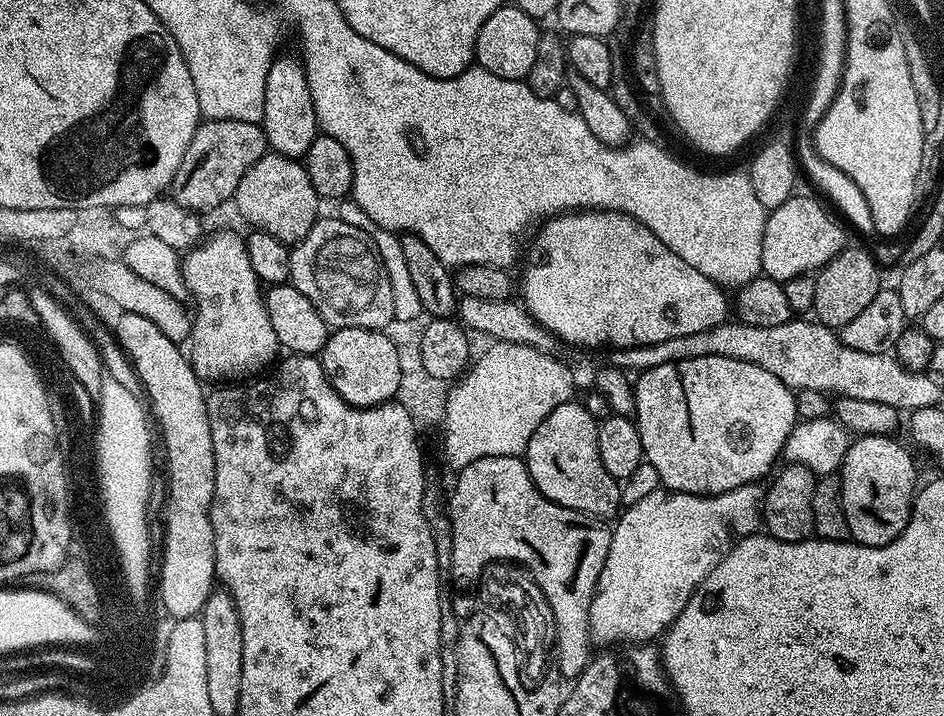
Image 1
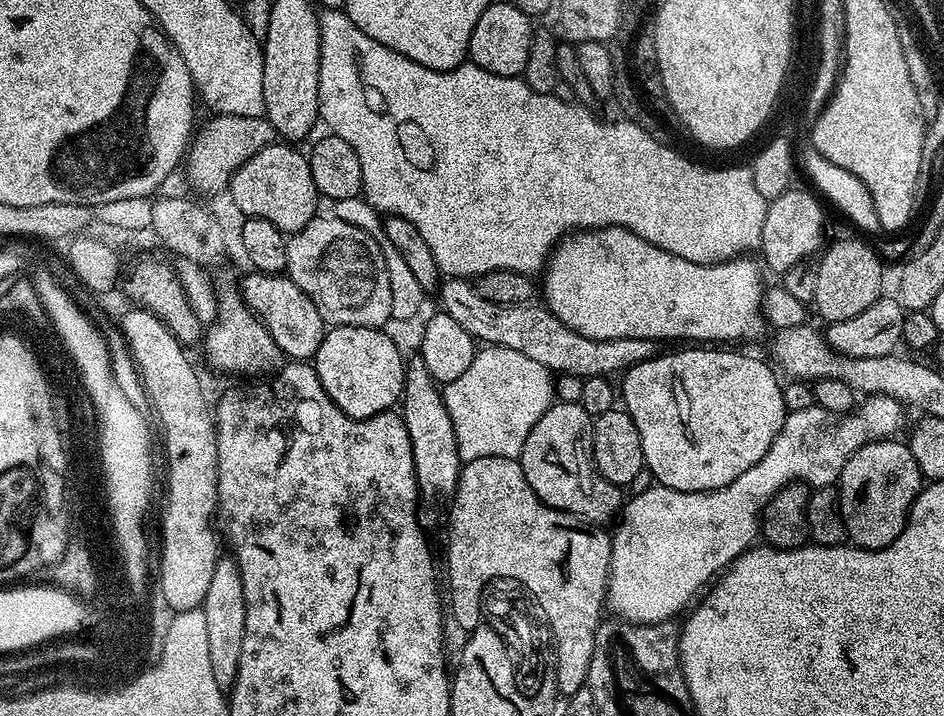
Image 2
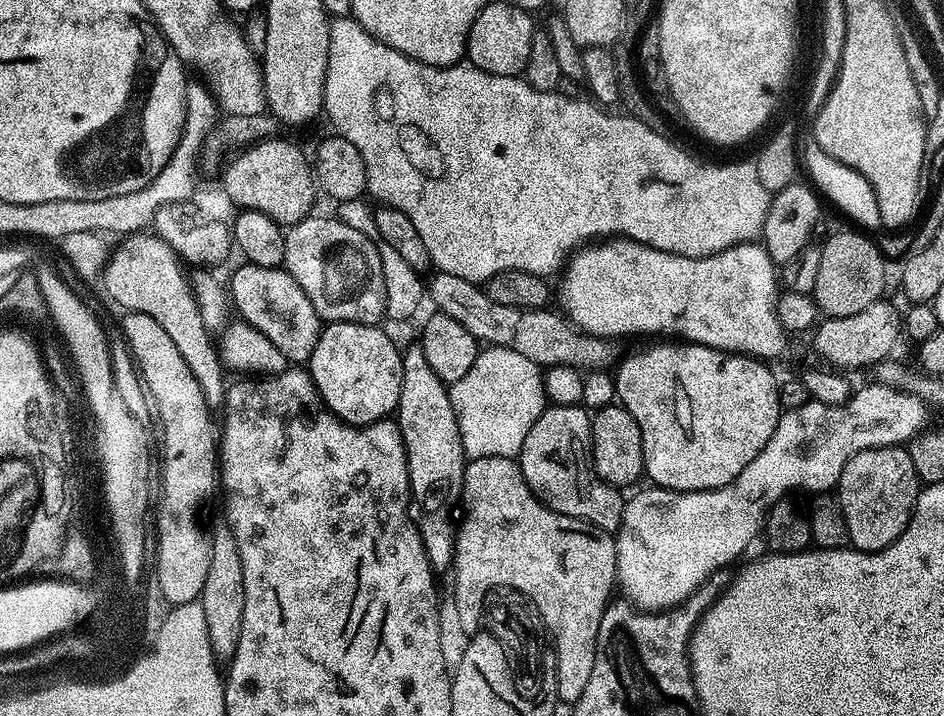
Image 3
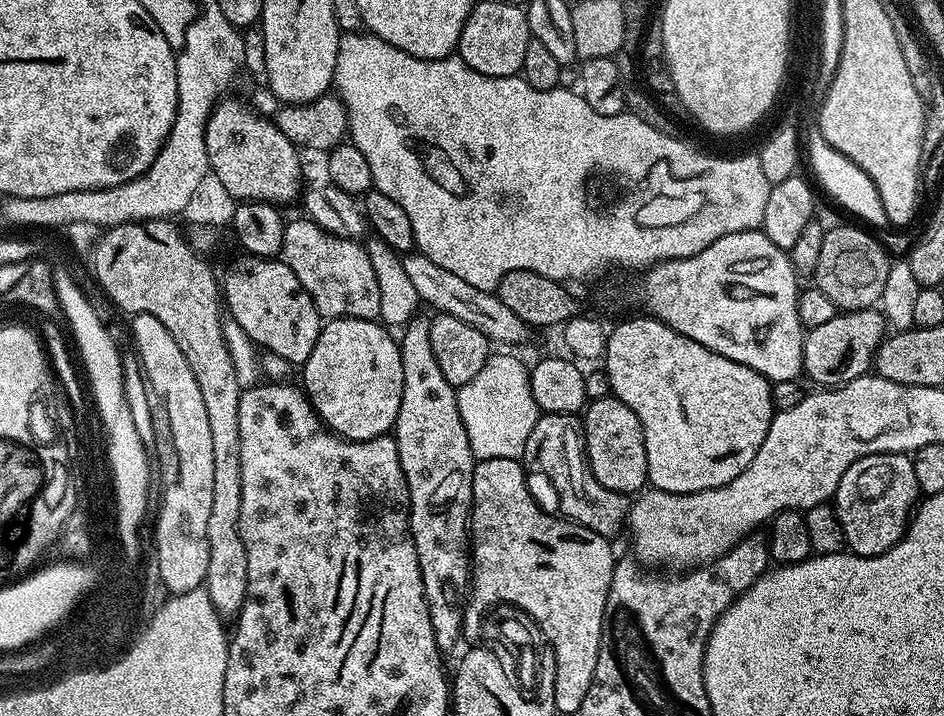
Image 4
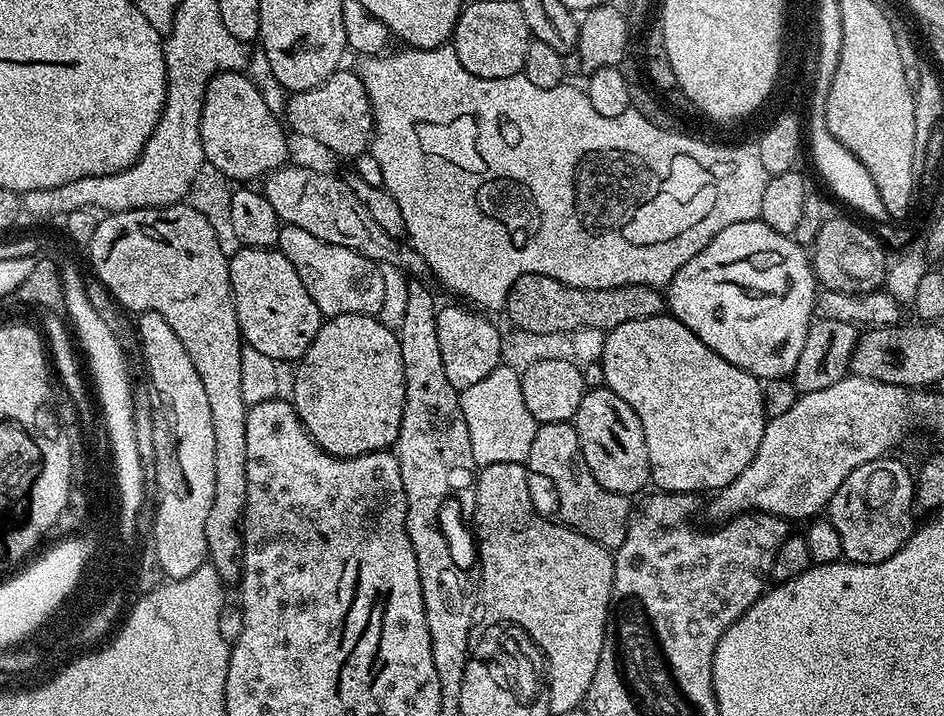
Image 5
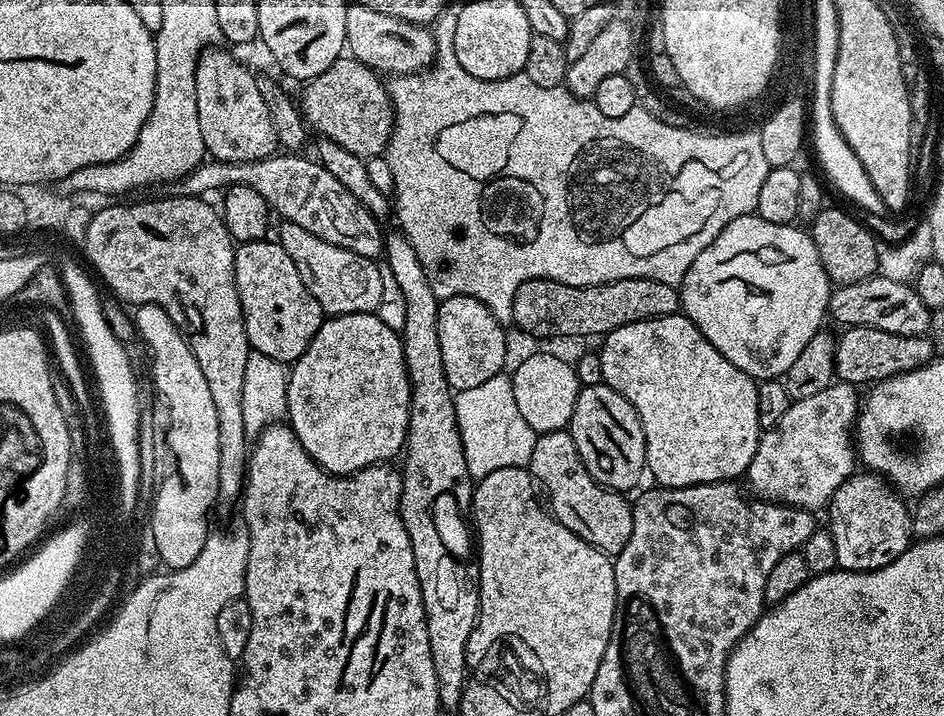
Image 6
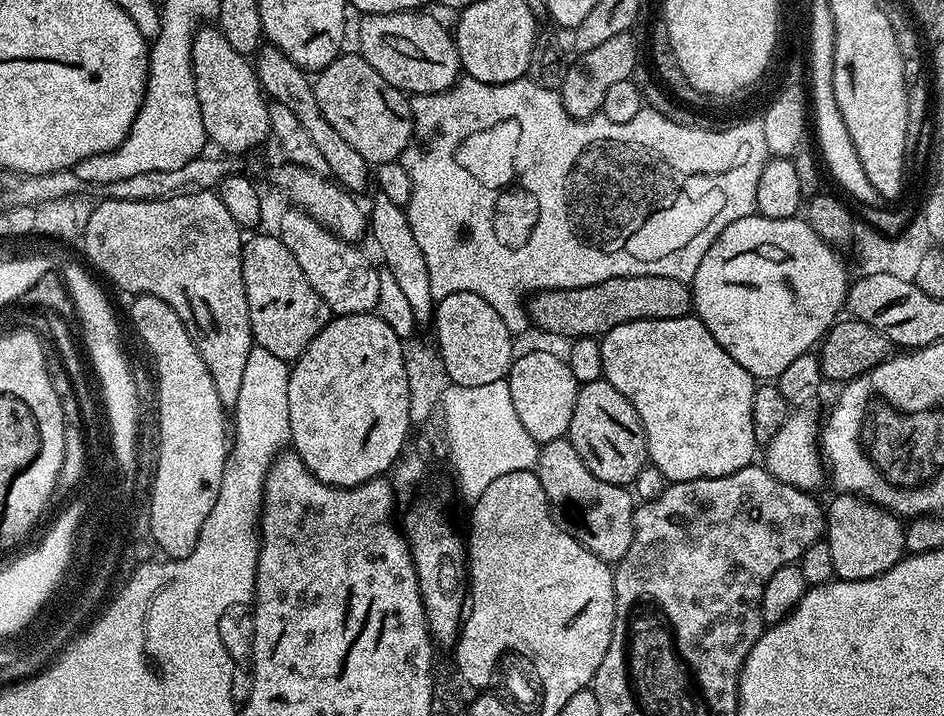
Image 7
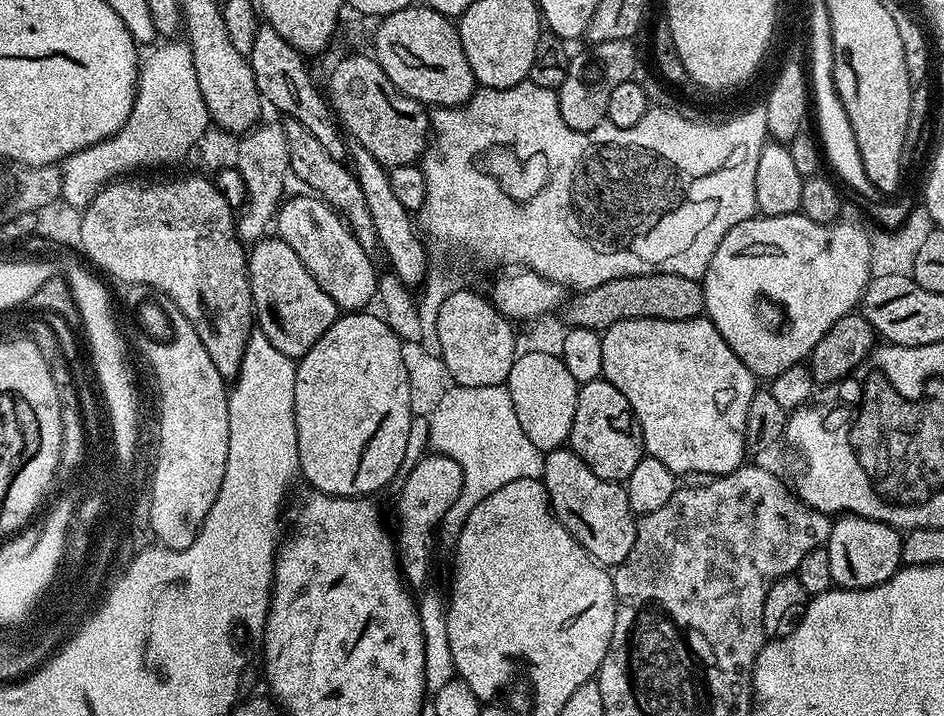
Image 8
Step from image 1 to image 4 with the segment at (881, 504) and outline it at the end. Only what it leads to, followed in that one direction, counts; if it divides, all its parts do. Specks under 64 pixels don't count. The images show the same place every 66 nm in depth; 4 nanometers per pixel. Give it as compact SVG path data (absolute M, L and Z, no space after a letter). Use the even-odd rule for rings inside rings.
M879 452L858 458L842 474L834 507L846 534L846 545L858 556L880 556L904 536L921 495L912 456L902 452Z

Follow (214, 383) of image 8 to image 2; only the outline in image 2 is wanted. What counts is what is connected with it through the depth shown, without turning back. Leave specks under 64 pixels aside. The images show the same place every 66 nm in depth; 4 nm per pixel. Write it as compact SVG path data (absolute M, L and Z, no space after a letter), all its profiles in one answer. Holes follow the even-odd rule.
M136 306L131 309L124 317L118 320L118 325L125 336L125 342L128 344L128 352L132 356L134 362L139 362L140 368L144 368L144 381L148 384L148 392L152 392L152 400L156 400L156 408L159 408L159 417L166 417L166 427L168 427L168 456L174 458L174 462L166 470L168 476L168 497L164 500L164 545L160 548L160 582L158 589L161 592L168 592L167 601L172 608L173 613L185 612L191 608L200 608L206 598L206 589L210 586L210 577L214 574L214 566L216 565L216 557L218 549L216 549L216 536L218 540L218 532L214 527L214 513L217 511L216 495L218 494L218 446L216 445L216 421L214 419L213 409L210 407L210 400L204 397L204 388L200 385L200 376L196 373L194 365L188 361L185 345L179 344L174 338L172 331L160 321L154 313L146 312L143 308Z

